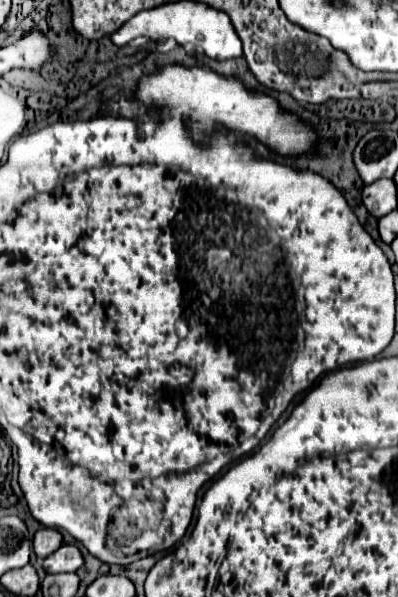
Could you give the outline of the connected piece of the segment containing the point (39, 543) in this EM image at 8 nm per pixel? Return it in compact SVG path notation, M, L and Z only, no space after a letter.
M39 528L33 538L33 550L39 558L47 558L63 544L63 536L55 528Z

